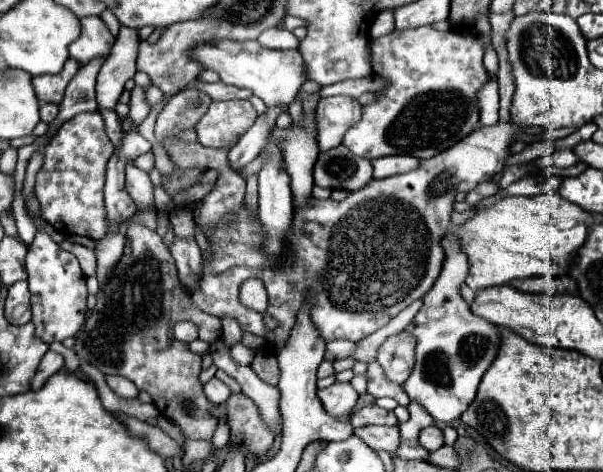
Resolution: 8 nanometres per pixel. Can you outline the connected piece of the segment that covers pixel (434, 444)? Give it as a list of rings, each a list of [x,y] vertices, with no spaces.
[[[429,426],[425,430],[421,430],[419,434],[419,442],[423,448],[427,448],[429,452],[439,450],[443,446],[443,432],[437,426]]]

